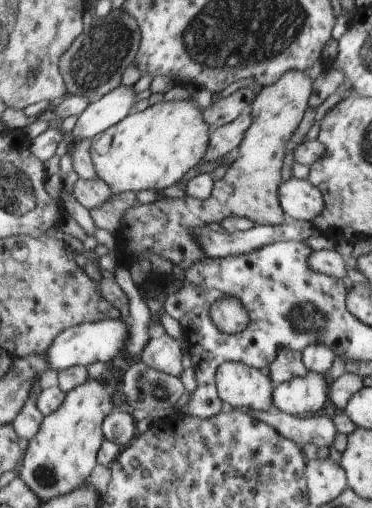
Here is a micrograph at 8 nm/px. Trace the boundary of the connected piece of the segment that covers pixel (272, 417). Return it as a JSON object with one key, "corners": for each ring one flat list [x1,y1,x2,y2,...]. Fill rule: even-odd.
{"corners":[[270,408,268,412,250,412,258,420,268,424,281,433,288,440,295,440,298,444,314,443,320,448,333,446,337,438,337,431,332,418,328,416,294,416,282,412,278,408]]}

